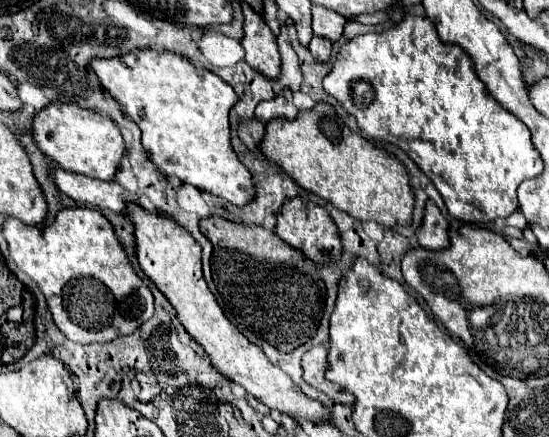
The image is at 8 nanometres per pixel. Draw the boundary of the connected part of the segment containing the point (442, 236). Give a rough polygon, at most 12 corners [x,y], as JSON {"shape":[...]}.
{"shape":[[426,201],[422,225],[416,231],[424,249],[448,247],[448,223]]}

